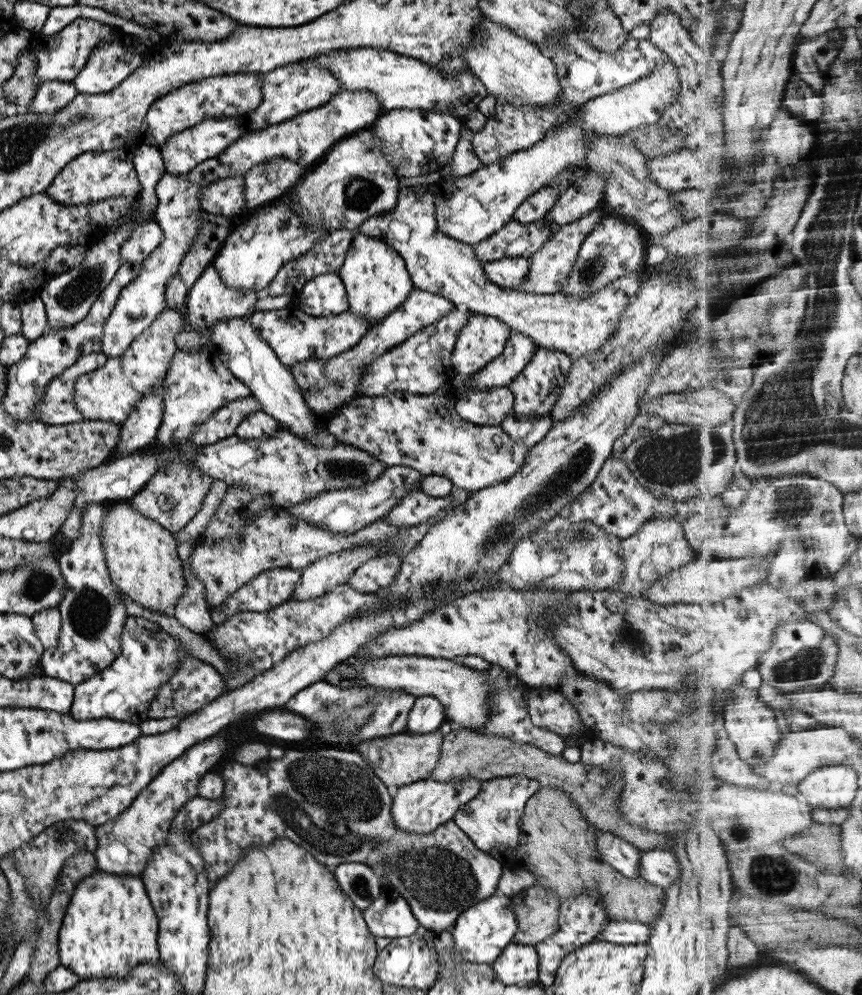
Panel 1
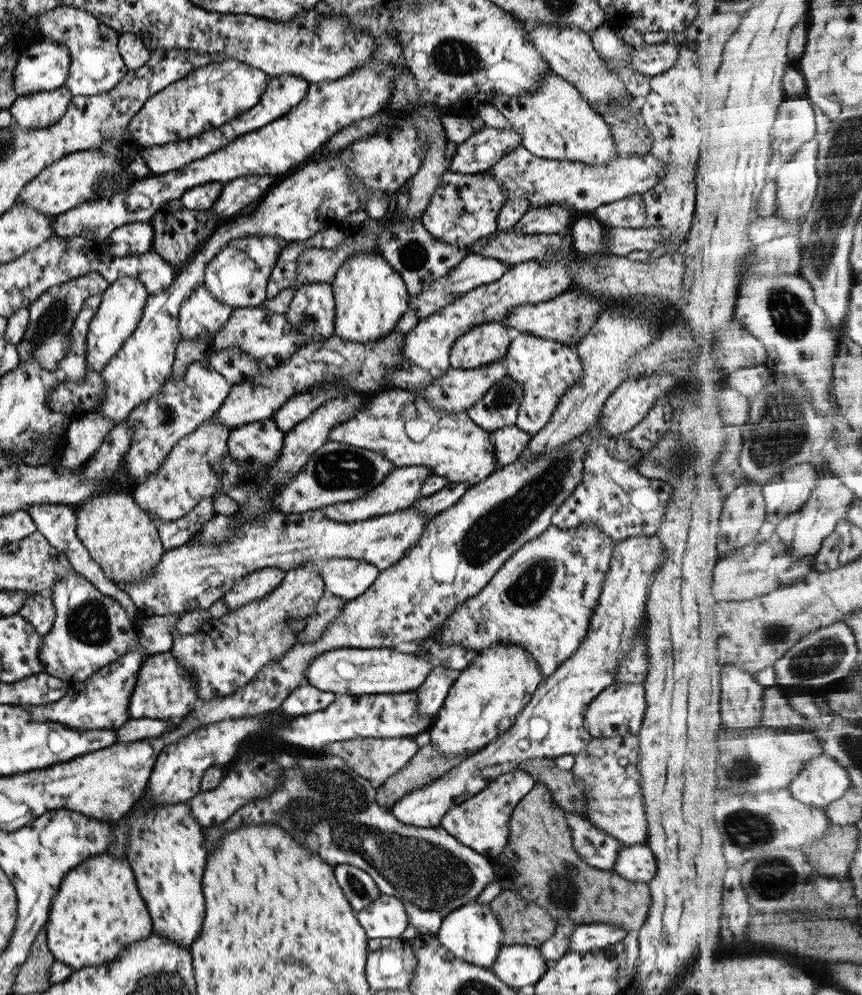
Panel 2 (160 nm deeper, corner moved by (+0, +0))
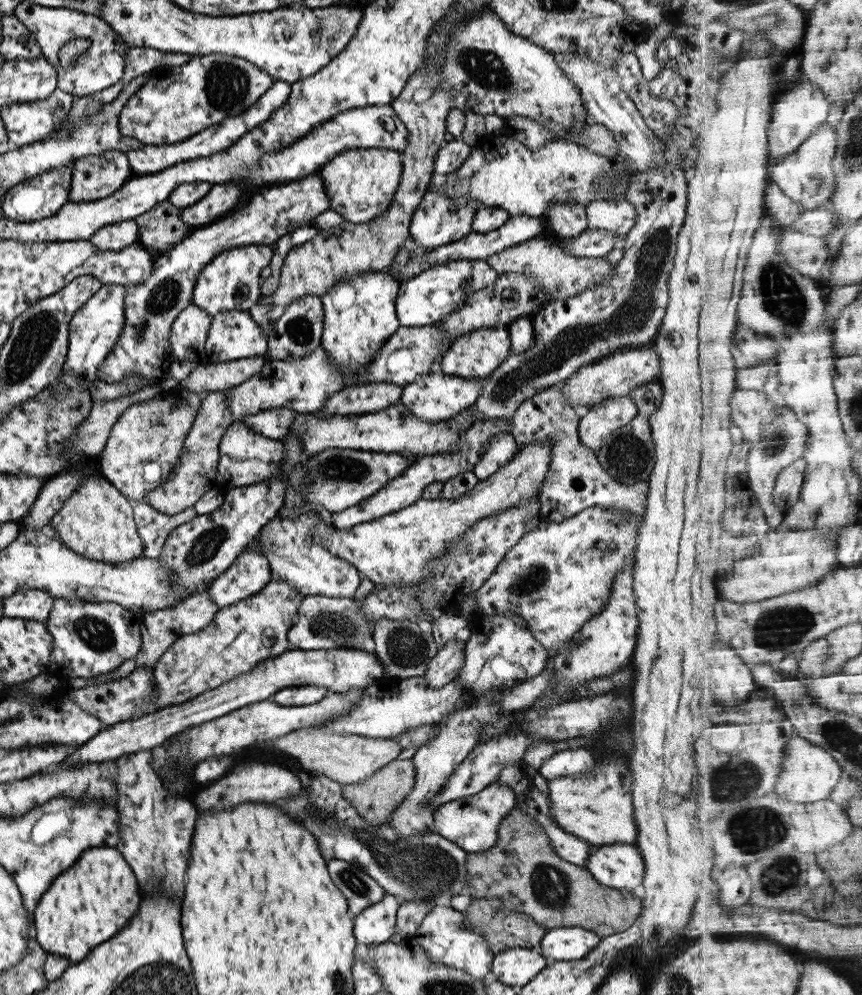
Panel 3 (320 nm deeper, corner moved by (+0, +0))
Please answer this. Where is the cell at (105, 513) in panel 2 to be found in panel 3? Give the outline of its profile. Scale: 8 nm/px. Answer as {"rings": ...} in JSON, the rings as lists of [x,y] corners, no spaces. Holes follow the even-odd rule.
{"rings":[[[87,476],[73,492],[63,501],[61,508],[50,518],[50,525],[54,528],[58,540],[69,550],[84,556],[86,559],[96,560],[100,563],[129,562],[142,556],[142,538],[138,537],[135,523],[133,522],[133,504],[115,487],[98,476]]]}

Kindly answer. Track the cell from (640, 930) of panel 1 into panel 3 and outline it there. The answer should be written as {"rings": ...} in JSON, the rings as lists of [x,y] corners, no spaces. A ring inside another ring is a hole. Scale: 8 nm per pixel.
{"rings":[[[579,926],[552,928],[542,934],[537,949],[548,963],[578,960],[600,940],[596,934]]]}

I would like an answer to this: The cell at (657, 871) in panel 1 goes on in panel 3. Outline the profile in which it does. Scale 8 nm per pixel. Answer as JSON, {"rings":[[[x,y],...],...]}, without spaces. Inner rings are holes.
{"rings":[[[621,843],[596,846],[584,866],[601,887],[629,891],[642,884],[644,867],[635,846]]]}

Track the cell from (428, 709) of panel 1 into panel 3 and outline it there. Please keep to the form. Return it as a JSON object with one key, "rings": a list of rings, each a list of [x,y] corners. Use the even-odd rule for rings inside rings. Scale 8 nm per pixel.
{"rings":[[[448,640],[443,647],[436,649],[422,674],[425,684],[429,688],[439,688],[457,678],[463,666],[464,651],[464,644],[461,641],[452,640]]]}

